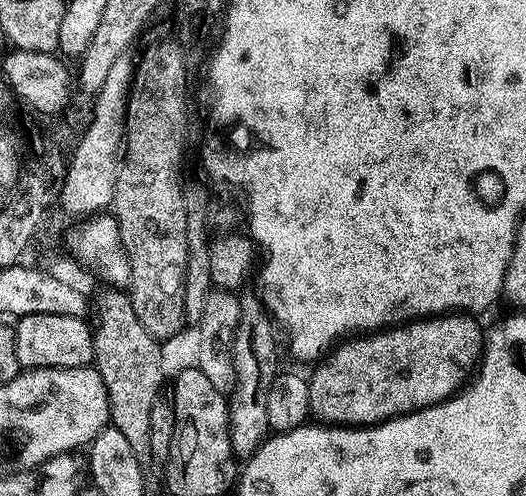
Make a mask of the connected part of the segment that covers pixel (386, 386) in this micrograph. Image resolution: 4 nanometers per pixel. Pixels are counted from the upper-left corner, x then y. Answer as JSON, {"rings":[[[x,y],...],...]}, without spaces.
{"rings":[[[470,316],[415,320],[397,328],[387,328],[373,336],[347,341],[346,348],[340,349],[332,358],[327,357],[320,364],[323,366],[318,367],[314,375],[309,375],[311,415],[326,424],[373,426],[375,422],[387,422],[400,414],[435,406],[457,394],[471,377],[484,345],[483,327],[474,322],[477,321]]]}

